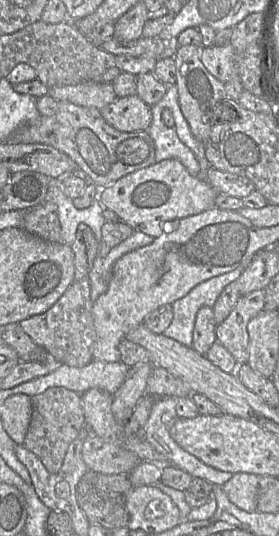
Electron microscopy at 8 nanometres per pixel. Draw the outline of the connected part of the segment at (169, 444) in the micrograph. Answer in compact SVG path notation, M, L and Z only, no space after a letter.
M155 398L145 424L146 440L166 458L169 465L187 472L192 477L205 479L214 486L223 486L232 477L232 473L206 465L172 439L170 429L178 419L175 411L177 399Z

